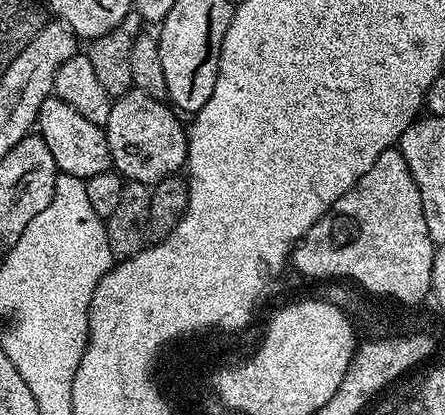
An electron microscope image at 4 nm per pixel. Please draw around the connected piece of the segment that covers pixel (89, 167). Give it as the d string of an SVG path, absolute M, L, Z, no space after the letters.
M50 95L42 103L38 135L43 138L46 147L50 147L50 155L54 157L54 163L65 177L87 179L102 175L113 168L107 132L101 126L90 123L90 119L78 115L78 111L70 107L70 103L62 103L62 99L54 95Z

